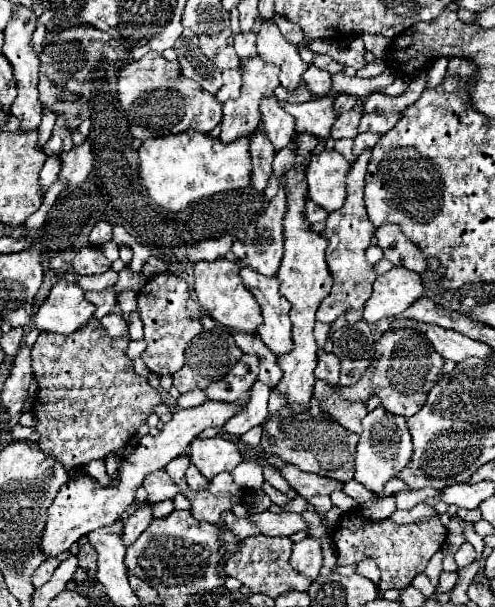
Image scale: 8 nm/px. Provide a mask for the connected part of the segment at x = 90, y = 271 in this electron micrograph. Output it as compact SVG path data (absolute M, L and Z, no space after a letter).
M85 247L75 255L73 269L79 275L99 275L111 269L111 261L107 261L99 247Z

